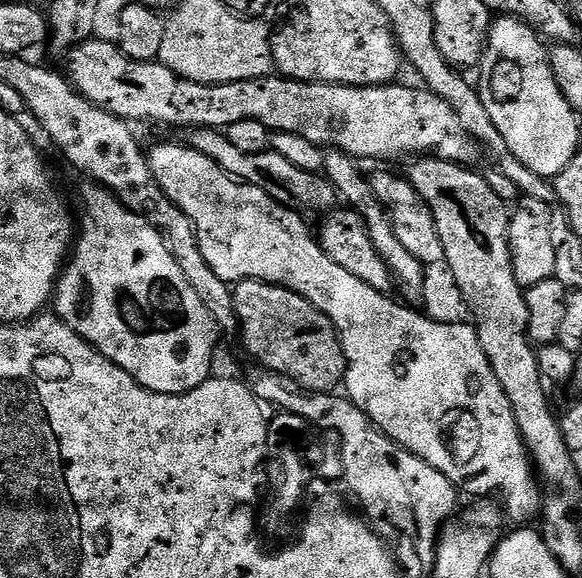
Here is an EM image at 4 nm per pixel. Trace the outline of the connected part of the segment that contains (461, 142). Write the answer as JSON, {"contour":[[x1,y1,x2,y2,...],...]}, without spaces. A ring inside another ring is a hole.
{"contour":[[93,37,87,39,84,43,72,48,67,52,68,71,66,70,66,78,73,87,76,88,78,94,86,97,86,101,90,101,94,105,98,105,103,111,109,111,110,114,118,116,119,119,125,121,133,121,132,119,149,119,152,123,165,123,168,127,188,127,187,129,227,129,230,125,235,125,237,121,258,121,262,125,266,125,269,132,284,134,296,134,298,137,305,138,306,141,312,142,314,146,321,149,335,149,344,151,347,155,351,155,357,161,365,161,364,159,400,159,403,155,412,155,411,157,435,157,437,159,445,159,451,163,461,165,476,165,482,156,482,147,471,136,468,135,466,129,460,127,458,116,454,109,443,100,442,97,436,96,434,92,425,89,423,86,418,87,396,87,397,85,385,85,382,87,347,87,341,83,303,83,297,79,285,79,279,74,271,73,262,76,260,79,247,79,246,81,230,81,229,83,195,83,189,79,181,79,170,70,165,63,153,61,134,61,130,57,126,57,126,53,122,53,115,42,108,43,101,37]]}

